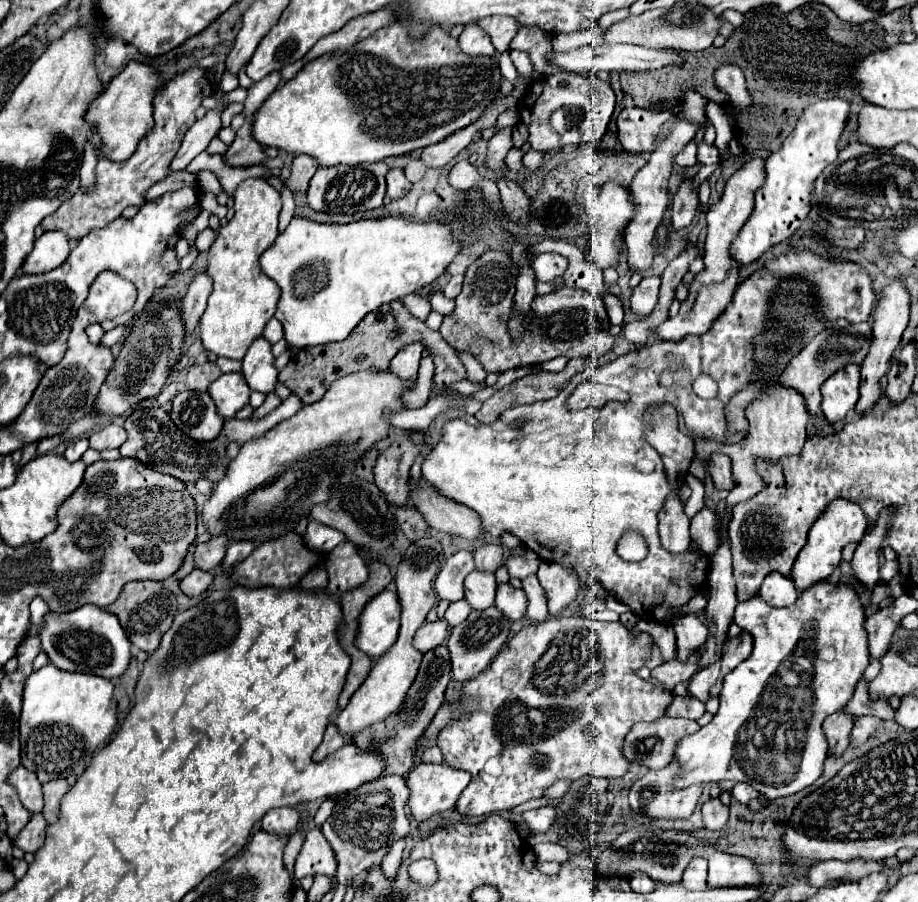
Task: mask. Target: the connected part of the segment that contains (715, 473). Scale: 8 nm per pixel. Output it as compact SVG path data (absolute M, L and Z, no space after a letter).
M713 452L709 456L707 470L709 470L717 490L729 492L729 488L733 488L733 476L731 476L731 460L729 460L729 456L725 456L721 452Z

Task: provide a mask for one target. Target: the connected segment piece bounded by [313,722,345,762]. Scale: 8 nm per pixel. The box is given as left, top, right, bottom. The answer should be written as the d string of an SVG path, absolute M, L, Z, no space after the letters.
M331 722L331 724L327 726L325 736L323 736L323 742L317 746L317 750L315 750L313 758L319 762L319 760L323 760L325 756L329 756L331 752L339 750L343 744L345 744L345 738L343 738L343 736L341 736L341 732L337 730L337 726Z

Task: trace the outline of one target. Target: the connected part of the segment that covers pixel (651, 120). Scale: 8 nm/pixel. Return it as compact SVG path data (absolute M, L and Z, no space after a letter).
M623 108L617 116L617 138L625 152L643 154L655 148L655 138L661 124L673 118L670 110L649 110L649 108Z

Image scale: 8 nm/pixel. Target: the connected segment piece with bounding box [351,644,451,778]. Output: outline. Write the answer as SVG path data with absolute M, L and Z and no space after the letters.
M441 644L437 648L433 648L431 652L425 652L423 654L423 662L421 662L421 668L419 668L419 674L415 678L415 682L411 684L409 692L407 692L407 698L401 706L401 710L393 716L389 716L387 720L381 722L381 726L373 726L373 732L369 730L363 730L357 732L351 742L357 746L357 748L363 748L363 750L369 750L375 748L381 752L383 760L385 760L385 770L381 774L387 776L387 774L397 774L397 776L405 776L413 766L415 766L415 754L417 754L417 742L419 738L423 736L425 728L429 726L429 722L433 720L435 712L441 708L441 704L445 702L445 688L451 680L451 660L449 660L449 650L447 650L447 644Z

